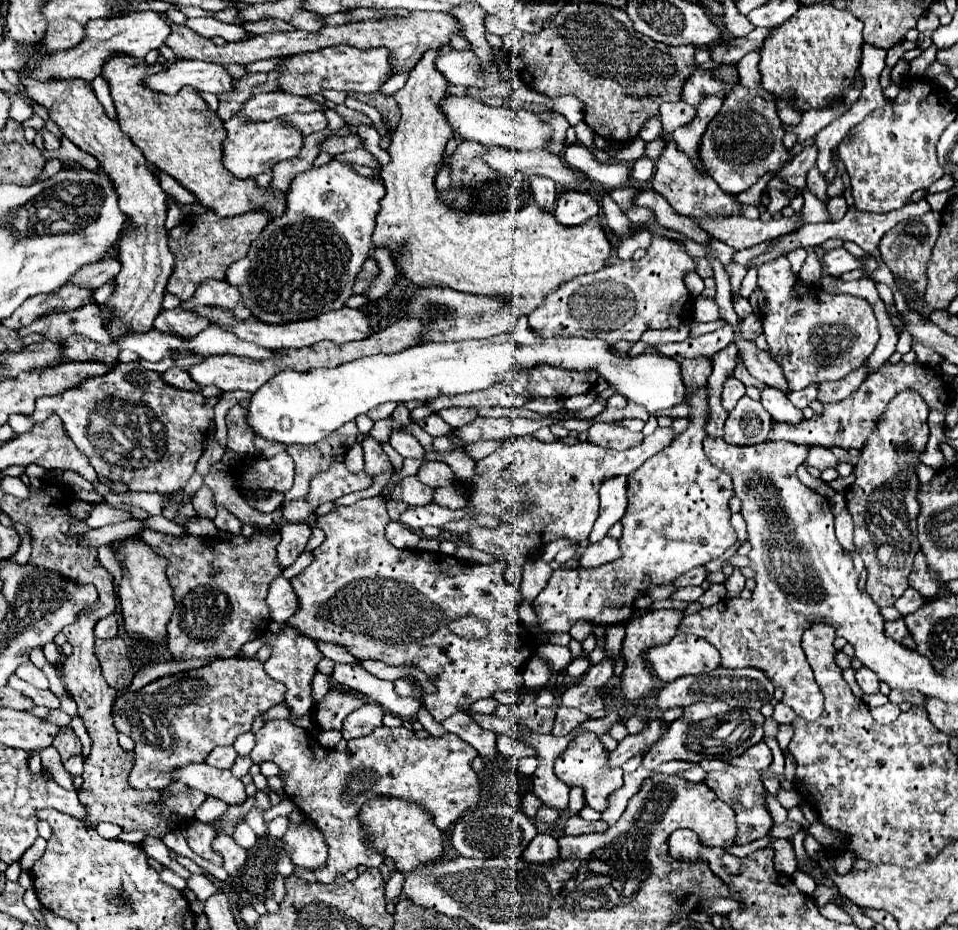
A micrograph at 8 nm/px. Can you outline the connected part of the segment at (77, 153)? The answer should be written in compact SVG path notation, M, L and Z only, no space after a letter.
M67 137L61 139L61 147L59 147L57 151L43 151L43 157L45 157L45 161L51 161L51 159L59 159L59 161L73 159L73 161L77 161L77 163L83 163L85 169L91 169L91 171L95 171L95 169L99 167L99 163L97 163L95 157L91 157L91 155L85 153L85 151L81 151L81 149L79 149L75 143L71 143Z

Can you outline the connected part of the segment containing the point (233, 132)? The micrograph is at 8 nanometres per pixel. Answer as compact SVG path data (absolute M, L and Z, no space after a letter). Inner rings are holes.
M233 115L229 121L223 123L227 129L227 139L223 145L223 163L225 167L239 179L255 177L279 161L293 159L299 155L303 147L303 135L293 125L285 123L283 119L271 119L261 123L245 123L241 115Z

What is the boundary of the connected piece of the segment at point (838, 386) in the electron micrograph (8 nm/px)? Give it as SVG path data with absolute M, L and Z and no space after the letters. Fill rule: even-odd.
M863 365L861 369L849 373L845 379L841 381L827 381L821 383L817 389L817 401L821 403L833 403L833 401L841 401L845 397L849 397L853 391L857 391L857 387L865 381L867 377L867 365Z

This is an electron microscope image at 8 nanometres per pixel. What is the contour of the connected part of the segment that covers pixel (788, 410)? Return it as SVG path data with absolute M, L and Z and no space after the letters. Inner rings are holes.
M765 387L761 391L761 405L771 413L771 417L775 421L787 421L787 423L799 423L803 413L793 407L793 403L787 399L787 395L783 395L783 391L773 389L773 387Z

